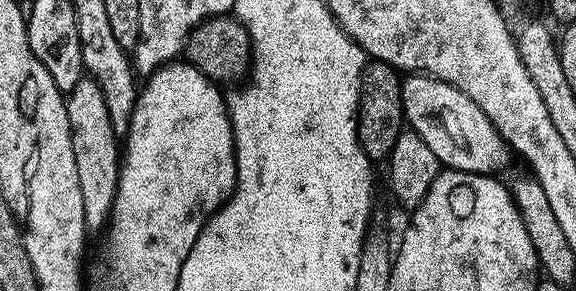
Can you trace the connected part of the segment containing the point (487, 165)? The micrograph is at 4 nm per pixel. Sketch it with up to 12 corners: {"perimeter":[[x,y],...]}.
{"perimeter":[[402,78],[402,113],[451,170],[493,175],[512,151],[460,88]]}

